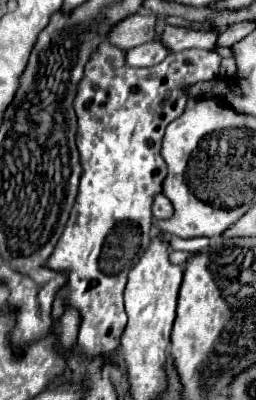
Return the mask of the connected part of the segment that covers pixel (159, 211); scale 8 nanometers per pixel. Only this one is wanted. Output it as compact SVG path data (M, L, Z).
M156 194L154 202L152 202L152 214L154 214L154 218L170 218L172 204L168 202L168 198L164 198L162 194Z

